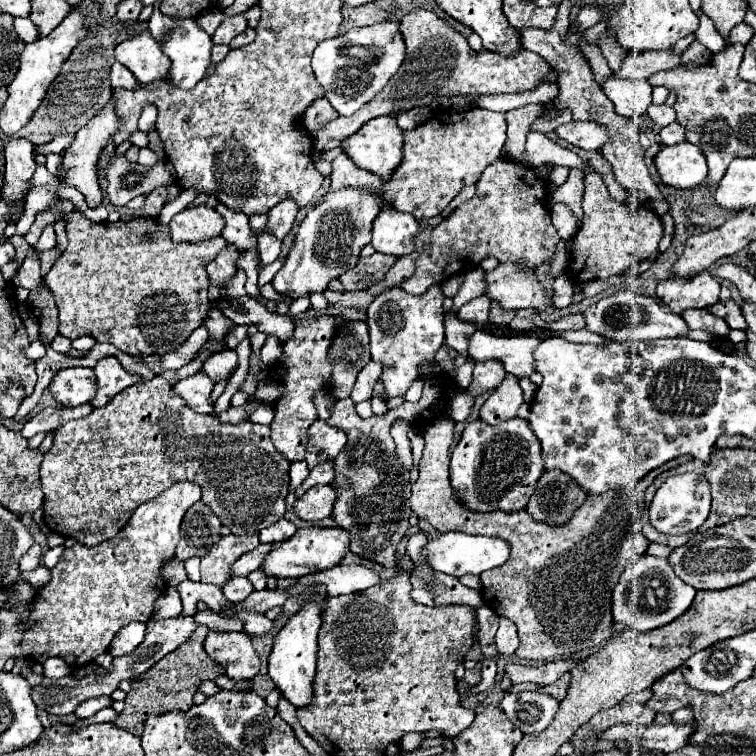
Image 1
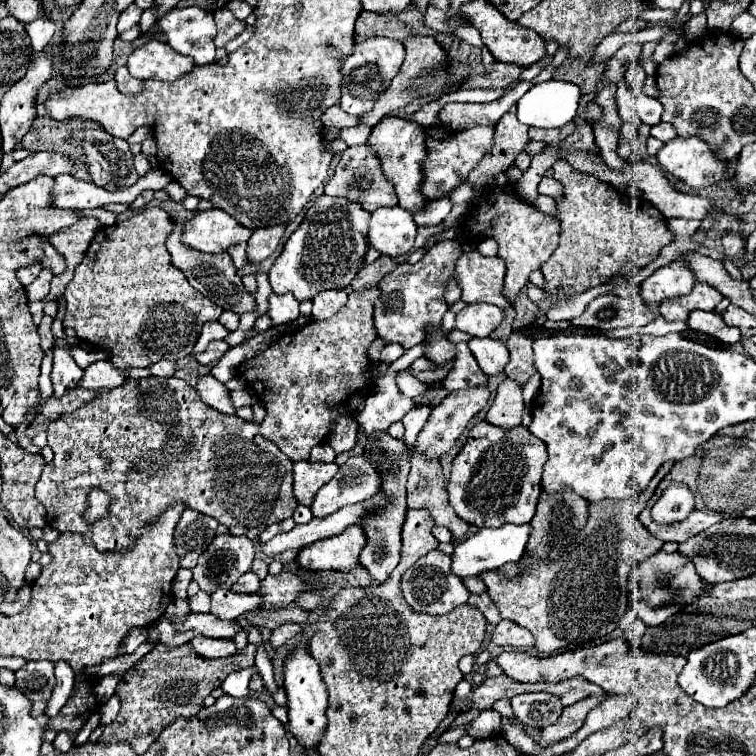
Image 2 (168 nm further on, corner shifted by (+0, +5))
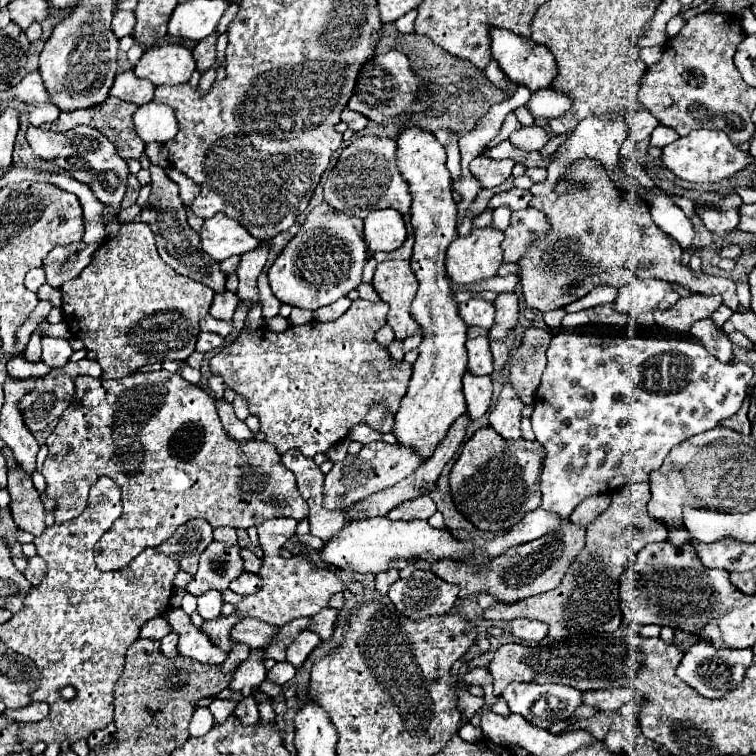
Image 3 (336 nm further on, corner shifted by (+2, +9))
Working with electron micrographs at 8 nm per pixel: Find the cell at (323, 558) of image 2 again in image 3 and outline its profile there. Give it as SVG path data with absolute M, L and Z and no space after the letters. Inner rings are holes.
M373 517L347 523L337 537L325 543L321 559L353 573L381 573L389 569L403 569L413 561L437 561L457 559L467 561L473 553L473 543L457 541L447 529L433 529L427 521L391 521L387 517Z

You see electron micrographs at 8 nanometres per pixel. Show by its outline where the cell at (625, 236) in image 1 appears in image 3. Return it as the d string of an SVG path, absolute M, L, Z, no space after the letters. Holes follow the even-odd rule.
M577 161L565 171L565 177L581 183L583 189L565 195L549 193L533 197L529 203L545 213L551 227L549 235L545 235L545 239L537 239L537 243L533 243L533 247L529 247L529 251L519 259L519 277L529 309L537 309L541 313L561 309L585 297L599 285L625 285L639 269L639 279L665 279L675 281L693 293L721 295L723 305L737 311L739 299L735 283L731 279L709 277L705 273L697 279L689 267L681 267L679 257L683 255L683 249L671 235L663 233L655 225L647 201L637 193L617 189L599 161Z

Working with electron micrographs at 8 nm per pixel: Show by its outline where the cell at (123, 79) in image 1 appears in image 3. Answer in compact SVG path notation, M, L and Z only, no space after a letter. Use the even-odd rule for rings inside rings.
M125 71L125 73L117 75L115 85L111 87L113 97L135 103L135 105L149 103L153 99L153 91L155 91L155 85L149 83L147 79L135 77L133 71Z

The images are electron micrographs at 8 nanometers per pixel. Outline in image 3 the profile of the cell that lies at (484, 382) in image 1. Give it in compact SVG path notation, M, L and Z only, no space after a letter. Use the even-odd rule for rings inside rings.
M383 441L363 445L363 449L357 455L347 455L343 461L335 463L333 469L325 475L325 509L347 509L355 505L359 499L365 499L377 491L383 491L403 481L413 471L417 471L419 465L423 465L421 457L409 447L389 445Z

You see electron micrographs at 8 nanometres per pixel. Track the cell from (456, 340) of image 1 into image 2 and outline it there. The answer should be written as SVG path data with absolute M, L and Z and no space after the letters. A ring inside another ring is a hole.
M461 341L455 347L457 347L455 365L451 373L443 379L443 387L447 391L455 391L455 389L465 389L473 385L485 385L487 375L479 369L475 357L471 355L471 349L467 347L467 341Z

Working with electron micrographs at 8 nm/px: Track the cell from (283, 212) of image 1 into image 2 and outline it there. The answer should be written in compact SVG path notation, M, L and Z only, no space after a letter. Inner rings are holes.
M279 223L275 227L259 227L259 229L255 229L251 239L247 241L249 259L253 259L253 263L261 263L263 259L267 259L275 251L283 231L285 231L285 223Z

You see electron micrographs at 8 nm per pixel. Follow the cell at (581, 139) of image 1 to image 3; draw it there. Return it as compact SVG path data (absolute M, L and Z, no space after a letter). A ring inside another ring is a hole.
M531 125L531 127L521 127L521 129L513 131L509 141L511 141L511 145L515 145L523 151L539 151L549 141L549 133L547 133L547 129Z

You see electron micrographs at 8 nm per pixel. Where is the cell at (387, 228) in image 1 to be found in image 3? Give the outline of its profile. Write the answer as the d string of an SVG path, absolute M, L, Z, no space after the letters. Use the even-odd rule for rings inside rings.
M393 209L371 211L365 219L363 237L371 253L399 249L407 239L403 215Z

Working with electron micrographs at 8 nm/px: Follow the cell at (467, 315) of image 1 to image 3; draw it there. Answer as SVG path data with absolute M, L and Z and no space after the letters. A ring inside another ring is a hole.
M473 297L473 299L459 305L459 315L463 317L463 321L467 325L491 329L493 319L495 319L495 307L493 307L493 303L485 301L481 297Z

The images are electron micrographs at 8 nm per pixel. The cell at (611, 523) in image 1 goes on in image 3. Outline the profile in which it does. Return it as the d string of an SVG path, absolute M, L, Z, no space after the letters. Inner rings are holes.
M631 483L629 487L621 487L613 491L611 507L599 515L587 527L587 541L583 551L577 555L573 565L569 567L563 583L547 593L521 599L513 605L495 605L493 609L485 609L485 619L495 621L513 621L517 617L537 619L549 625L549 637L565 639L581 633L611 633L621 625L621 609L619 609L619 577L625 571L625 565L633 561L637 551L655 541L667 539L667 527L657 523L647 513L647 501L651 497L649 483Z

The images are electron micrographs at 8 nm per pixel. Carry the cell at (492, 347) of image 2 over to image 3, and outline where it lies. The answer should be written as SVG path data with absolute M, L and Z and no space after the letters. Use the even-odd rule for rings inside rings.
M487 337L467 339L465 347L469 353L467 369L473 375L491 375L493 373L493 357L491 357L491 349L489 349L489 339Z

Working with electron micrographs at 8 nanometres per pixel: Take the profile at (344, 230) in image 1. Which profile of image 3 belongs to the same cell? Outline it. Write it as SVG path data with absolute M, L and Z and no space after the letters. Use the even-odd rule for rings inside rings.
M323 201L311 211L301 231L269 267L269 285L281 303L301 309L319 309L357 289L367 259L369 251L363 239L363 221L335 211Z

